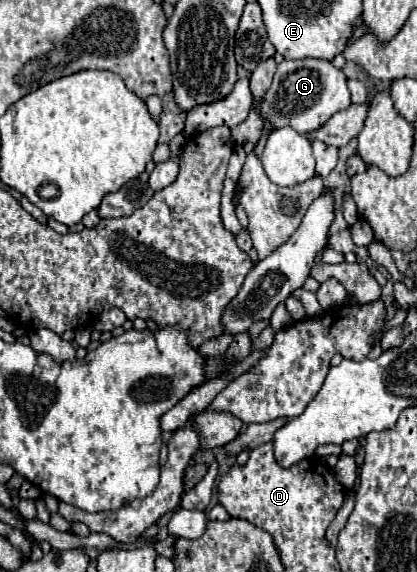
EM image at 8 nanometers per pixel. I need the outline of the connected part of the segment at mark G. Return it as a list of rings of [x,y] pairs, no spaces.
[[[302,59],[302,61],[282,61],[274,73],[274,81],[266,95],[258,101],[254,99],[250,115],[240,125],[232,127],[232,137],[240,143],[246,153],[254,149],[254,145],[264,135],[264,123],[270,121],[272,131],[282,127],[292,127],[300,135],[310,135],[320,129],[334,113],[350,107],[350,91],[346,87],[346,75],[336,69],[330,61],[322,59]]]

